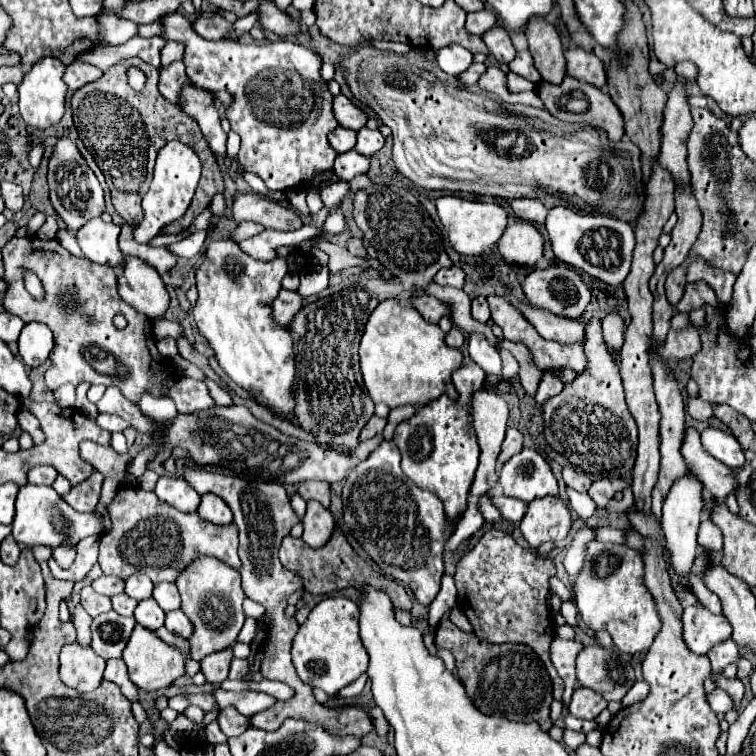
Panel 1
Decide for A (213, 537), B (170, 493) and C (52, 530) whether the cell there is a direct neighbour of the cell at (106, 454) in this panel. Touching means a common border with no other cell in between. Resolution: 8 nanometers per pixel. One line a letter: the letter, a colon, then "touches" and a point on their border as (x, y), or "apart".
A: touches (109, 512)
B: apart
C: touches (99, 521)

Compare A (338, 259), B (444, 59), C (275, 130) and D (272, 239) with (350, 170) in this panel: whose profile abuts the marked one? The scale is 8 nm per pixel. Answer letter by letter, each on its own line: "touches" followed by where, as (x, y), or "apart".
A: apart
B: apart
C: touches (333, 162)
D: apart

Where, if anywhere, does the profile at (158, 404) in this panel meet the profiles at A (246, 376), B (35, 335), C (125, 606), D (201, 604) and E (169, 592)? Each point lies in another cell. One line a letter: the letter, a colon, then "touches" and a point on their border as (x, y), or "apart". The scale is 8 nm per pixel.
A: apart
B: apart
C: apart
D: apart
E: apart

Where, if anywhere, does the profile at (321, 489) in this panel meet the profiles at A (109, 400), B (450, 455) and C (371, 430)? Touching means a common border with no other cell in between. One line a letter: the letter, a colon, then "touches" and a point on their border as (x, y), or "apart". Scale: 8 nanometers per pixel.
A: touches (315, 480)
B: apart
C: apart

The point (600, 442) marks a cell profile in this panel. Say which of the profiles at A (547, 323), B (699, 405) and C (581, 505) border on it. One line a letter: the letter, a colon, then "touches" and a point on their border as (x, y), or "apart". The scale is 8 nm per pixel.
A: touches (585, 334)
B: apart
C: apart

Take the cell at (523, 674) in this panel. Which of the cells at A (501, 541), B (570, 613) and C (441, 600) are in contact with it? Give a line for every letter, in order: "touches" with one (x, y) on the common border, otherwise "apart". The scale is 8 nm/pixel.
A: touches (530, 648)
B: apart
C: touches (438, 623)

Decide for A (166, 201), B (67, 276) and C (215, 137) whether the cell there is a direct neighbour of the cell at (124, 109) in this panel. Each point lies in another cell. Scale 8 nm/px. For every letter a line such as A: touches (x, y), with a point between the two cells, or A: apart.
A: touches (153, 168)
B: apart
C: touches (199, 129)

